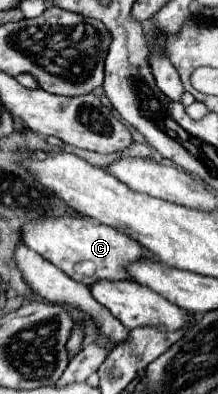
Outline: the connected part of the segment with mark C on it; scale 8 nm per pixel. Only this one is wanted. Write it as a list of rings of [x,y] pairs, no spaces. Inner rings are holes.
[[[89,218],[29,220],[23,228],[23,244],[85,286],[91,286],[97,280],[131,280],[127,266],[147,256],[145,248],[131,236]]]

